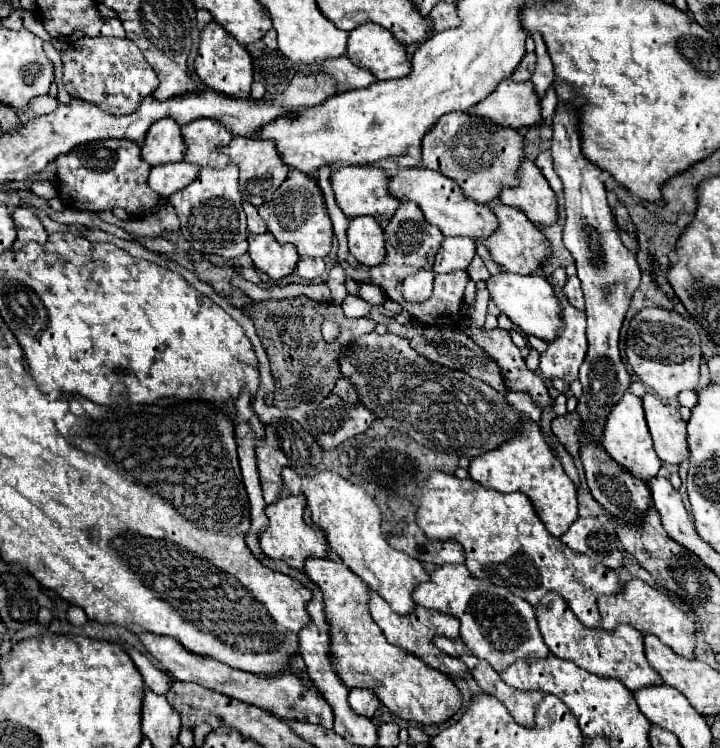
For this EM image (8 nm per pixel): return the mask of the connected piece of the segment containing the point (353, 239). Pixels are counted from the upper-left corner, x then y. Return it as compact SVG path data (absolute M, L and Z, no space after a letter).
M358 216L348 226L350 254L364 266L378 266L384 256L384 236L380 224L372 216Z

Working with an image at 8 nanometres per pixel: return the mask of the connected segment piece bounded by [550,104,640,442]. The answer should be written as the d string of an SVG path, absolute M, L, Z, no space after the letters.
M558 104L552 130L554 136L550 150L554 156L554 170L564 184L564 246L576 262L588 316L588 354L580 368L580 382L584 392L578 400L578 414L582 416L586 432L596 442L600 442L602 426L606 422L604 418L630 386L630 374L618 352L618 332L628 312L630 298L640 284L640 268L636 256L624 248L618 238L612 208L606 202L606 188L598 178L600 168L582 156L574 104Z

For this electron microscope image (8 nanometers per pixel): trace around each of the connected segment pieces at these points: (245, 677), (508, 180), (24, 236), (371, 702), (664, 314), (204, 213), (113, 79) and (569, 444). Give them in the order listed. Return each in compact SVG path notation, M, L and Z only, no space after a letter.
M136 634L138 640L144 644L144 648L176 678L182 682L196 682L204 688L216 690L220 694L226 694L230 698L254 704L258 708L270 710L274 712L274 716L278 718L294 718L294 720L304 720L304 722L312 722L312 724L322 724L324 728L332 728L332 708L328 706L328 702L314 690L308 690L300 684L300 680L292 674L292 672L280 672L274 676L264 676L264 674L252 674L252 672L244 672L238 668L230 668L214 658L206 658L200 654L192 654L190 650L182 648L180 642L176 638L170 636L154 636L154 634Z
M466 112L442 116L422 140L422 166L452 178L468 200L486 204L498 198L502 186L516 186L518 162L524 160L522 136L516 130L494 124L486 118L472 118Z
M20 206L14 210L12 214L14 222L16 222L16 230L18 230L18 238L12 246L12 250L20 250L26 242L34 240L38 244L46 242L48 240L48 234L46 234L46 228L42 226L40 218L34 214L32 208L26 208L26 206Z
M352 688L350 690L348 704L358 716L366 716L366 718L372 718L376 708L380 706L378 696L374 696L374 694L370 694L368 690L362 690L362 688Z
M644 308L630 322L626 338L626 358L640 382L648 384L662 398L674 398L682 390L694 390L694 386L698 384L702 360L698 330L678 312Z
M232 162L224 168L204 166L192 184L172 194L168 200L178 212L182 236L192 244L194 250L202 254L220 254L224 258L238 258L248 252L248 228L238 190L238 166Z
M80 38L62 52L64 64L64 86L72 98L82 98L86 102L96 102L98 106L110 108L110 112L122 116L138 108L144 96L150 96L158 78L148 66L140 48L128 38Z
M576 412L566 416L556 416L552 420L552 432L560 440L560 444L568 450L570 456L578 456L578 436L576 436L578 426L580 426L580 416Z

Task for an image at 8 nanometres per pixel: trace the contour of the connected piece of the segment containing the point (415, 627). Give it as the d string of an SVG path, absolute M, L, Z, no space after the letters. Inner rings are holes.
M370 590L370 600L368 600L368 604L370 604L370 616L372 616L374 622L382 628L386 640L390 640L392 644L404 648L406 652L418 656L420 660L424 660L426 664L430 664L432 668L436 668L436 670L440 670L440 672L444 672L444 674L448 674L448 676L460 676L460 678L464 678L464 676L468 674L464 662L460 662L458 658L448 656L446 652L438 650L438 648L434 646L434 642L432 642L432 636L434 636L434 634L446 634L448 638L458 638L458 620L456 620L454 616L442 614L442 612L438 612L438 610L422 608L422 606L416 606L410 614L400 616L400 614L396 614L396 612L388 606L386 600L382 600L374 590Z

